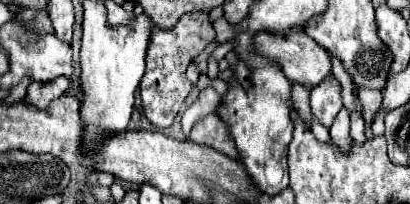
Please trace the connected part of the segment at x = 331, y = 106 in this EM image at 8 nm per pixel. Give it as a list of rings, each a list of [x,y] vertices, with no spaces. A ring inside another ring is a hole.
[[[331,74],[311,90],[311,112],[329,128],[341,108],[341,82]]]

